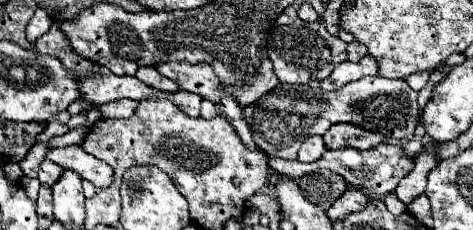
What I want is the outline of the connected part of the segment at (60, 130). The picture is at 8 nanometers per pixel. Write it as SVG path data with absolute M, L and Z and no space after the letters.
M51 121L51 123L45 127L45 131L37 135L37 137L39 137L37 141L39 141L39 143L49 143L53 137L63 135L63 133L67 133L67 131L69 131L67 125L61 125L61 123L57 123L57 121Z

